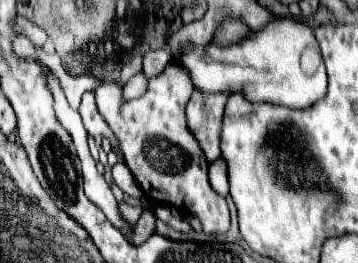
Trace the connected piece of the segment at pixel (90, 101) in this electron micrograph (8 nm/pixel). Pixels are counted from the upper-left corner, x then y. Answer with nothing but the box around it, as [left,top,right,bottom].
[81,92,119,154]

